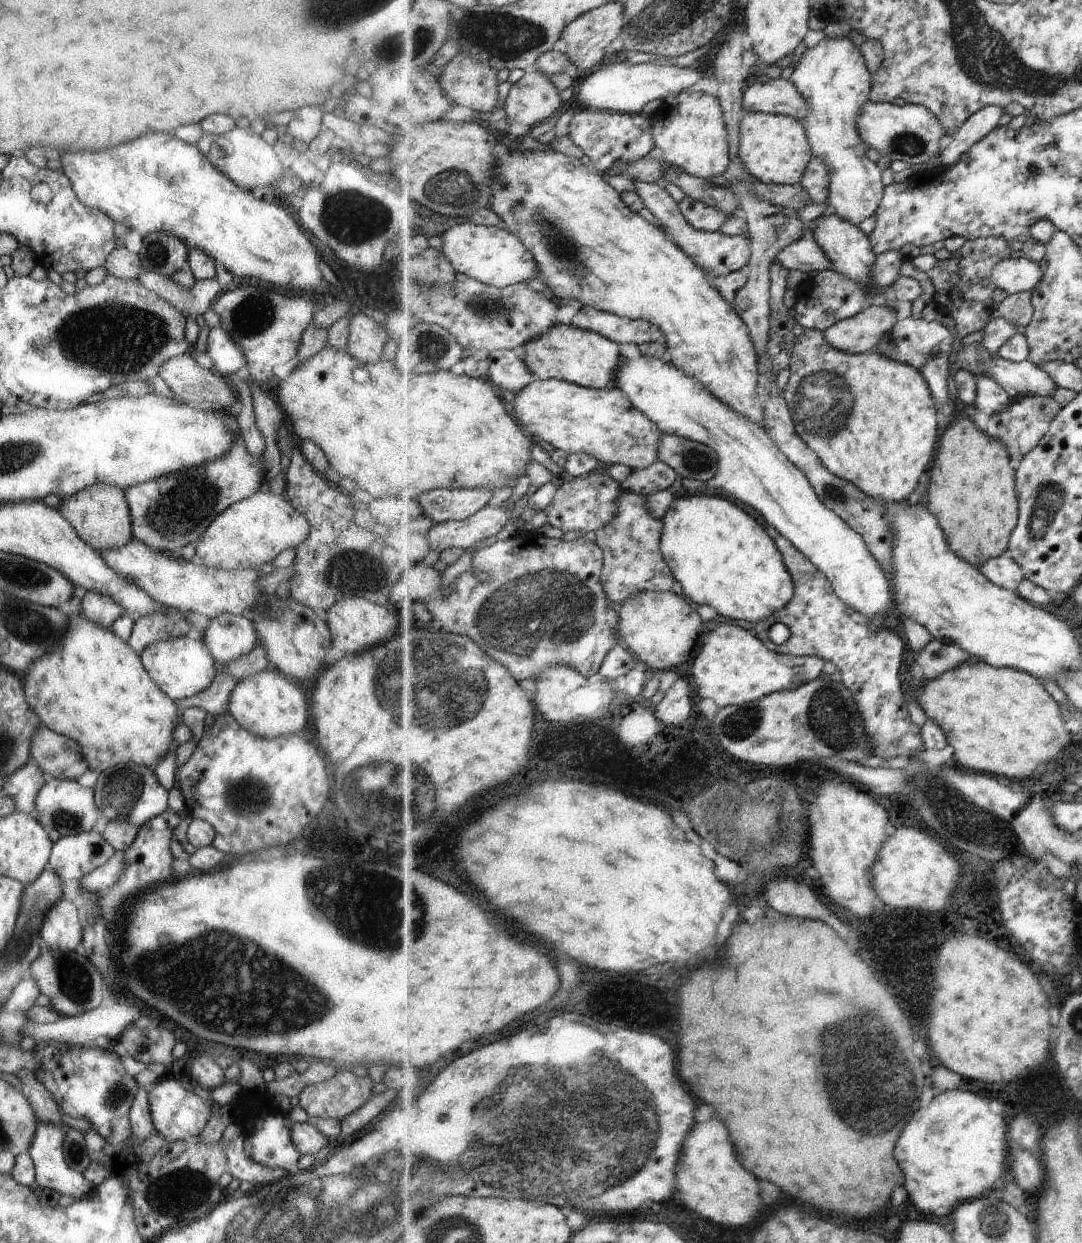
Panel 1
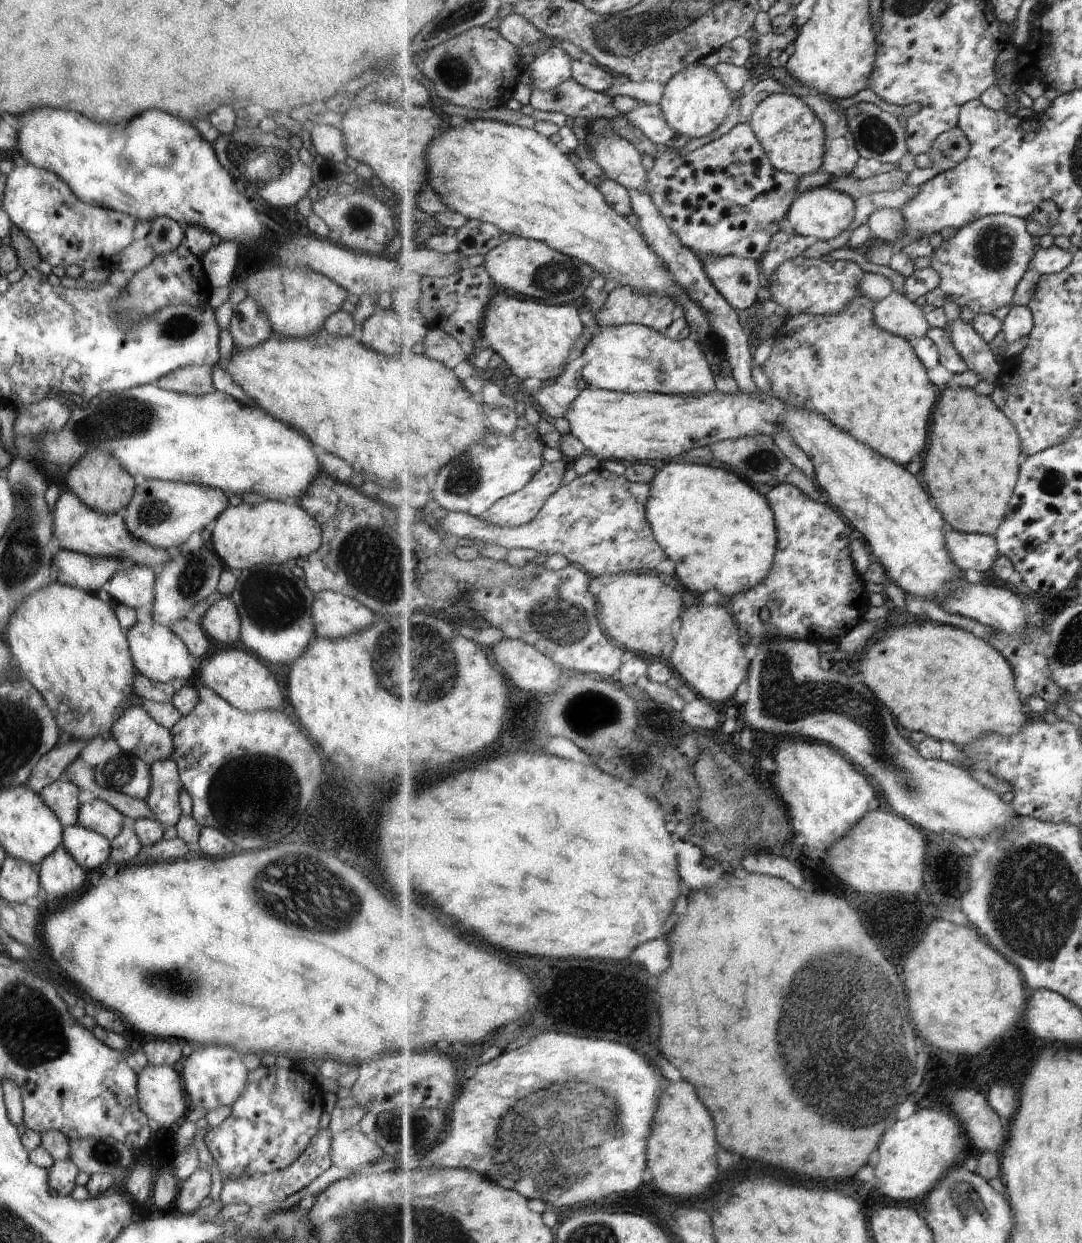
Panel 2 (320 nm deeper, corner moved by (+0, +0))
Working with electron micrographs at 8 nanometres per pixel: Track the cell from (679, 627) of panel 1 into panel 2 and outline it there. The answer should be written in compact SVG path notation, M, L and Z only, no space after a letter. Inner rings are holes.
M651 572L625 573L616 580L605 584L598 594L602 601L602 626L611 632L616 642L627 647L630 654L644 654L648 656L662 656L665 649L674 642L674 624L682 618L685 612L684 600L680 592L663 581L658 574Z

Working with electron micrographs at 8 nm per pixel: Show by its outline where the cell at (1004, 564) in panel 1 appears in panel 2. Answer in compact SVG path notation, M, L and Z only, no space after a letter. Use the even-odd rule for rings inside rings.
M950 530L946 537L947 551L953 561L964 570L975 568L982 573L993 568L1001 554L998 539L994 535L965 533Z

